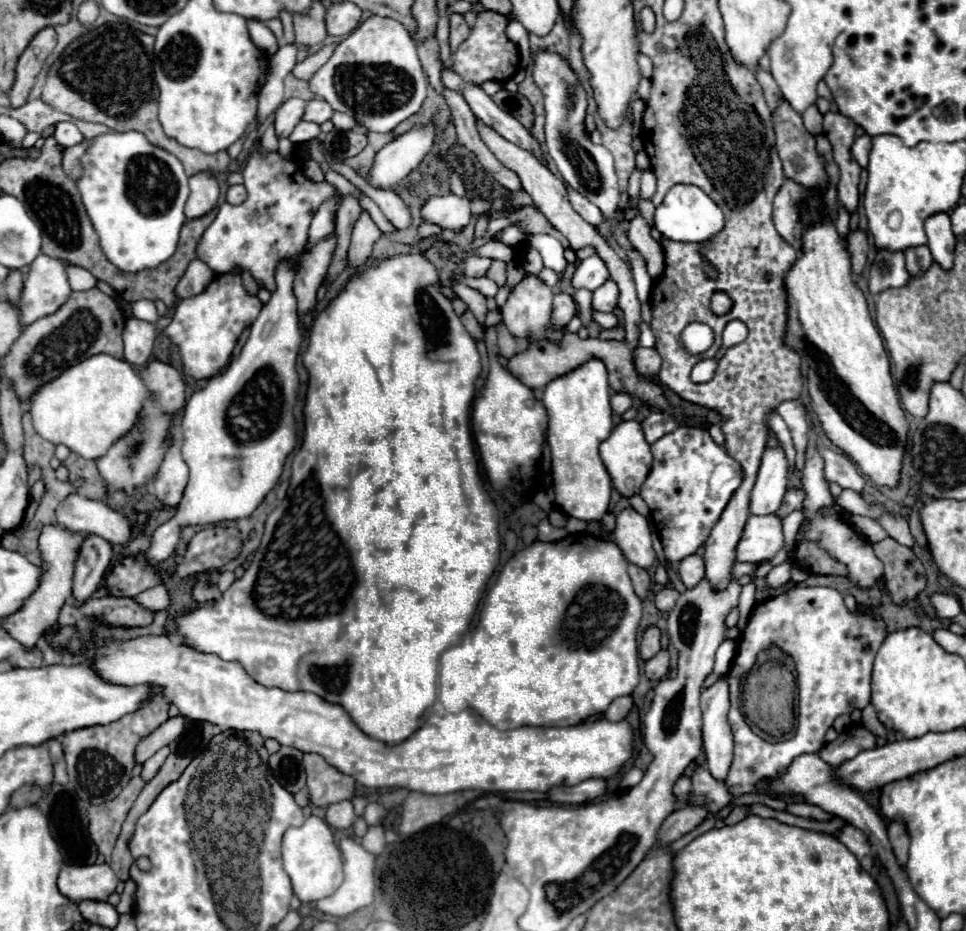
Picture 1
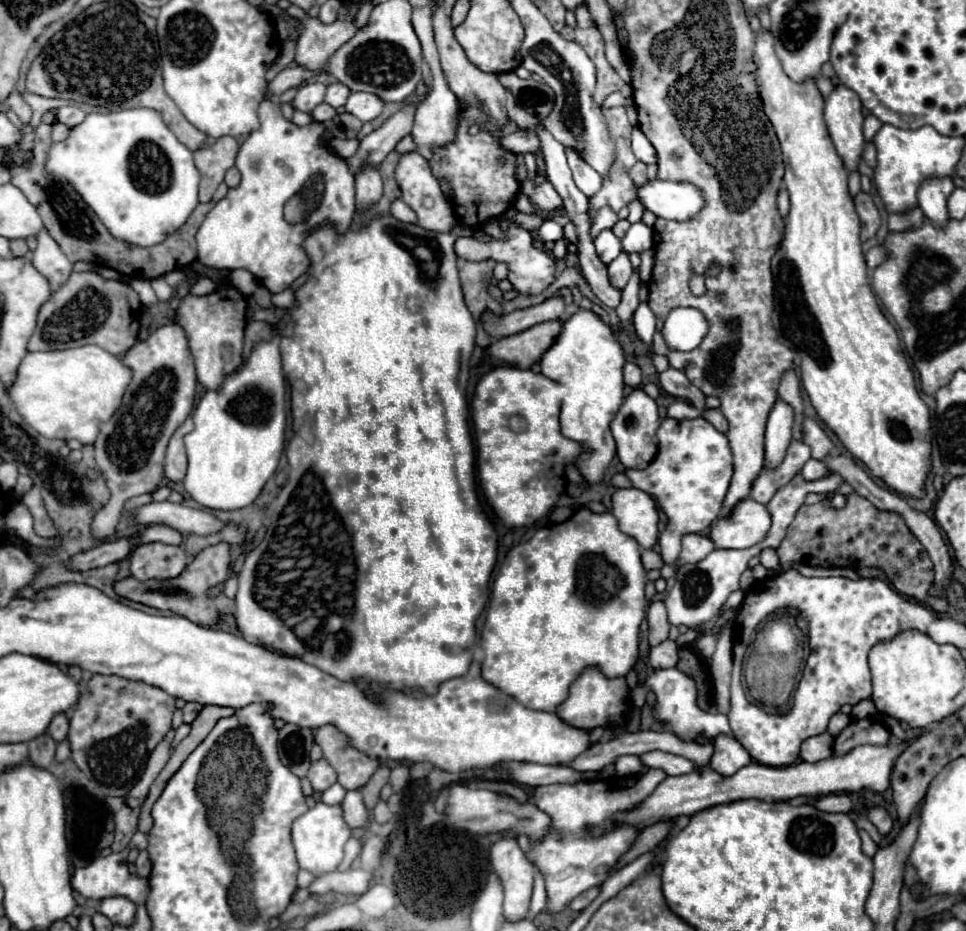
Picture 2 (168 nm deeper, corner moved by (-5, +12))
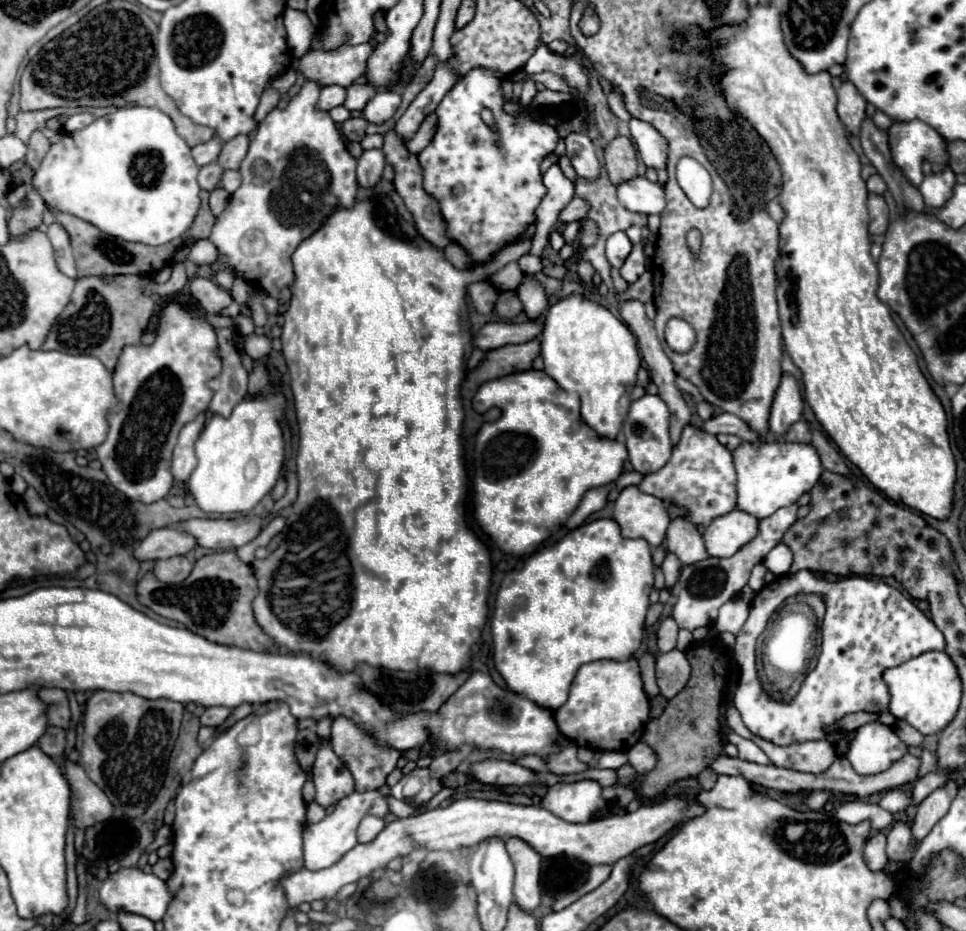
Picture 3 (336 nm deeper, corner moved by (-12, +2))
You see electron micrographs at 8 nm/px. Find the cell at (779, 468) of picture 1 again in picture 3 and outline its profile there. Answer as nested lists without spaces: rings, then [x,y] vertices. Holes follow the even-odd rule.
[[[782,374],[776,398],[770,410],[770,432],[774,438],[784,438],[788,428],[802,418],[802,396],[796,378]]]

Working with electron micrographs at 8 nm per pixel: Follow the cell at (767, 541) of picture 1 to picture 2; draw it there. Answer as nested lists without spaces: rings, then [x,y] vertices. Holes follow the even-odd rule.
[[[751,498],[735,504],[731,514],[719,516],[711,524],[709,538],[715,548],[749,548],[761,542],[771,526],[767,508]]]

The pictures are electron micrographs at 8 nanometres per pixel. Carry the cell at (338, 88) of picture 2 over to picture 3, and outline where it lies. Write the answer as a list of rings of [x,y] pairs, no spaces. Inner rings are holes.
[[[352,84],[352,86],[348,86],[344,108],[348,108],[348,110],[362,110],[366,106],[366,102],[374,94],[376,94],[376,90],[372,90],[372,86],[368,86],[368,84]]]

